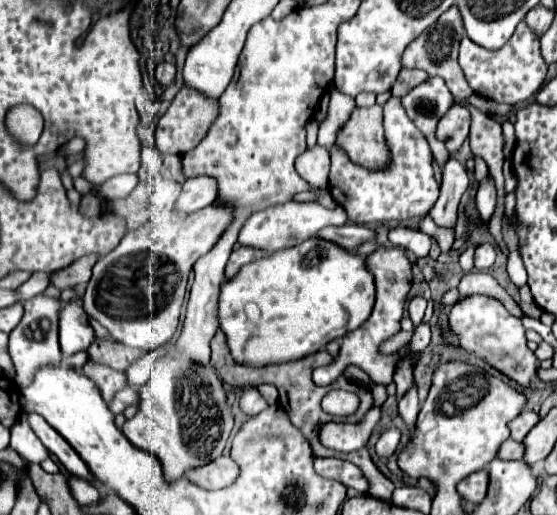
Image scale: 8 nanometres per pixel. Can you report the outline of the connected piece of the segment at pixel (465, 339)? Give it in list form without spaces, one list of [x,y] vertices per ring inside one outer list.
[[[473,294],[459,300],[449,312],[449,330],[459,338],[459,346],[477,358],[483,358],[501,374],[515,380],[519,386],[527,388],[537,376],[539,360],[535,352],[527,348],[525,328],[519,318],[515,318],[499,300]]]

